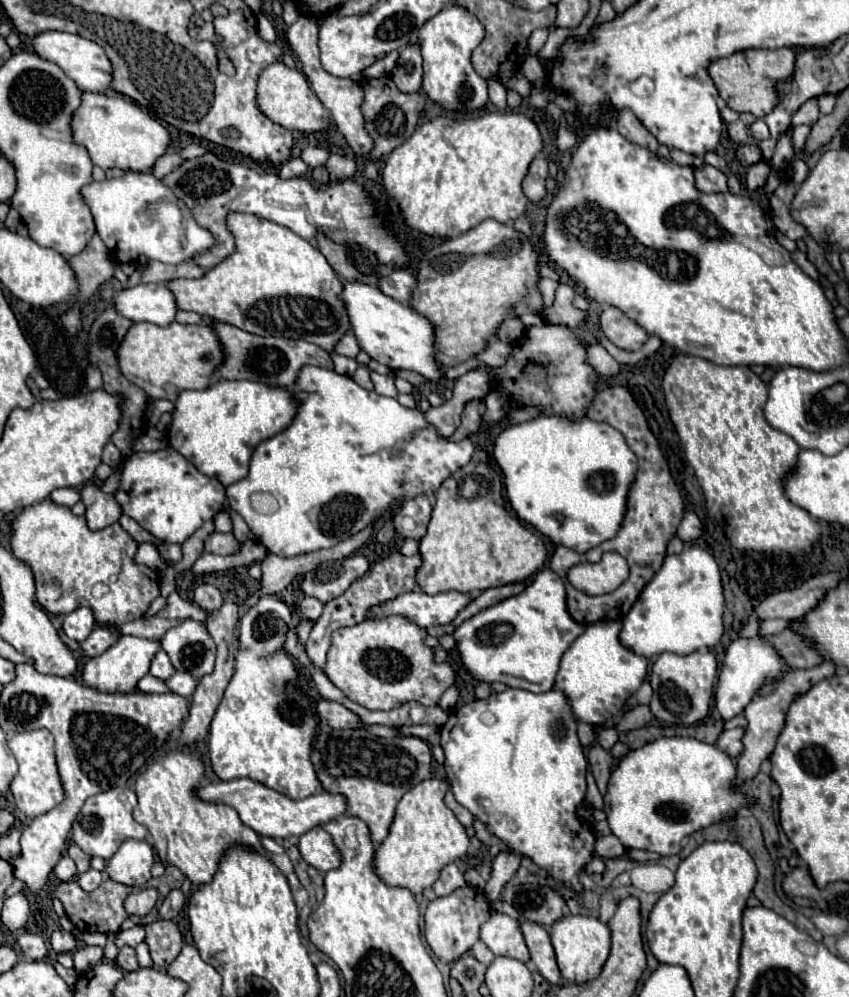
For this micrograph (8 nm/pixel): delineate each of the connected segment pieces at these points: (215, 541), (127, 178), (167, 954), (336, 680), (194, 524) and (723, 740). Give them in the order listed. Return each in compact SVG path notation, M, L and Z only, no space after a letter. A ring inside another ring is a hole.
M212 532L206 542L204 542L204 552L210 552L210 554L220 554L220 556L228 556L228 554L234 554L238 550L238 540L234 538L234 534L218 534L218 532Z
M126 172L122 178L90 182L80 194L94 216L98 236L118 262L134 262L144 254L164 264L178 264L190 260L196 252L206 252L214 244L214 236L196 226L192 218L188 230L184 212L178 208L172 190L166 190L150 172Z
M158 920L146 924L146 944L150 948L150 956L156 966L168 968L182 950L182 934L178 926L170 920Z
M402 616L364 620L352 628L340 628L332 634L324 672L348 700L368 710L392 710L412 700L434 706L454 684L454 670L448 662L434 664L434 654L424 646L424 636L422 628Z
M164 448L158 452L134 452L128 456L114 498L120 504L122 514L134 518L152 536L168 544L182 544L222 508L226 490L216 478L200 474L192 462L182 458L182 454Z
M742 728L724 730L724 732L718 736L716 744L718 744L718 748L720 748L722 752L726 752L730 758L734 758L734 756L738 756L738 754L744 750L744 746L742 746L742 734L744 734Z

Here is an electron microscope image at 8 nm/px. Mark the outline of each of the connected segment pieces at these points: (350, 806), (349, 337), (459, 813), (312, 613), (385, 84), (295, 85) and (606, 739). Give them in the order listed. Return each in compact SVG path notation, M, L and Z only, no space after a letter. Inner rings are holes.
M322 728L312 742L310 760L316 776L326 792L340 794L346 798L346 814L356 816L368 824L374 844L380 844L388 836L390 822L394 818L396 804L406 792L426 778L436 774L432 764L432 752L428 742L416 736L398 736L396 754L394 738L380 738L356 728Z
M346 332L338 342L336 342L336 346L334 346L334 352L336 354L342 354L342 356L350 356L350 358L356 358L356 354L360 352L360 346L358 346L358 342L356 342L356 338L354 338L354 334L350 334L350 332Z
M448 790L446 792L446 796L444 796L444 802L446 802L446 806L456 814L456 818L458 818L458 822L460 824L464 824L464 826L472 826L472 822L474 822L474 816L466 810L466 808L462 808L456 800L454 800L454 794Z
M304 598L304 600L298 604L300 614L302 614L304 618L312 618L312 620L316 620L316 618L322 614L322 608L324 608L324 604L318 602L316 598Z
M388 76L366 82L362 116L364 116L364 128L366 128L368 136L374 140L374 148L370 152L372 160L378 160L384 154L392 152L396 146L406 142L406 138L410 138L410 134L414 134L416 124L420 120L420 112L424 108L424 102L426 102L426 98L422 92L412 92L412 94L400 92Z
M274 62L266 66L256 84L256 104L258 108L276 124L288 128L288 130L300 130L300 132L320 132L324 130L332 116L326 114L324 104L316 98L316 94L310 90L306 76L298 70L288 68L284 62Z
M604 728L598 732L596 736L596 742L604 748L604 750L610 750L616 742L618 742L618 730L616 728Z

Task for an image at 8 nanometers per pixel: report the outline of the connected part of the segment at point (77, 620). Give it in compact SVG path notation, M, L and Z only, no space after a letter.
M78 608L72 614L66 614L62 618L62 630L66 632L68 638L74 638L78 642L84 642L88 638L88 634L94 628L94 616L90 608Z

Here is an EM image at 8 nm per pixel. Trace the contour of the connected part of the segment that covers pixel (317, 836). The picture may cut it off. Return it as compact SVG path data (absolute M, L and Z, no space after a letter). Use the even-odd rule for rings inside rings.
M316 826L302 834L298 848L302 858L316 870L328 872L340 866L340 852L334 846L332 836L322 826Z

